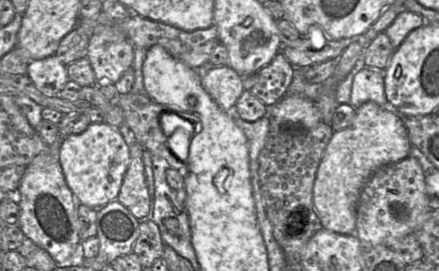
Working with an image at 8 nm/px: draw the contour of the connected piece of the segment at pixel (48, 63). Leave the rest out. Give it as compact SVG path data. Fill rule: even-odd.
M55 54L43 59L30 60L26 75L34 86L47 96L57 96L69 80L67 66Z

